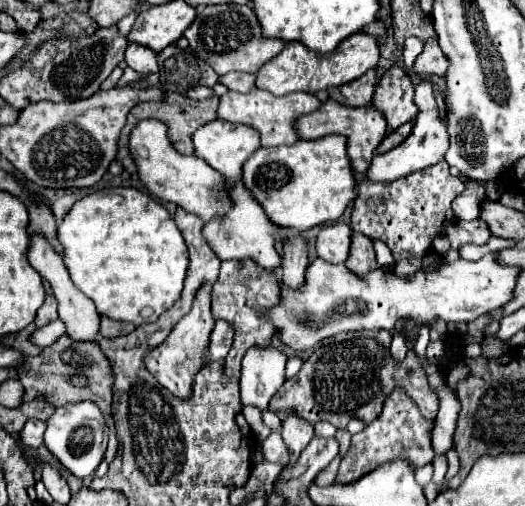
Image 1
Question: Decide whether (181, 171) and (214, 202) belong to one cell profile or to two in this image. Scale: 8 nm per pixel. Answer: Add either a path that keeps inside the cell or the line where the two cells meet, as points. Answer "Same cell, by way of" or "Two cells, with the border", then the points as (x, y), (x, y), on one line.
Same cell, by way of (197, 184)

